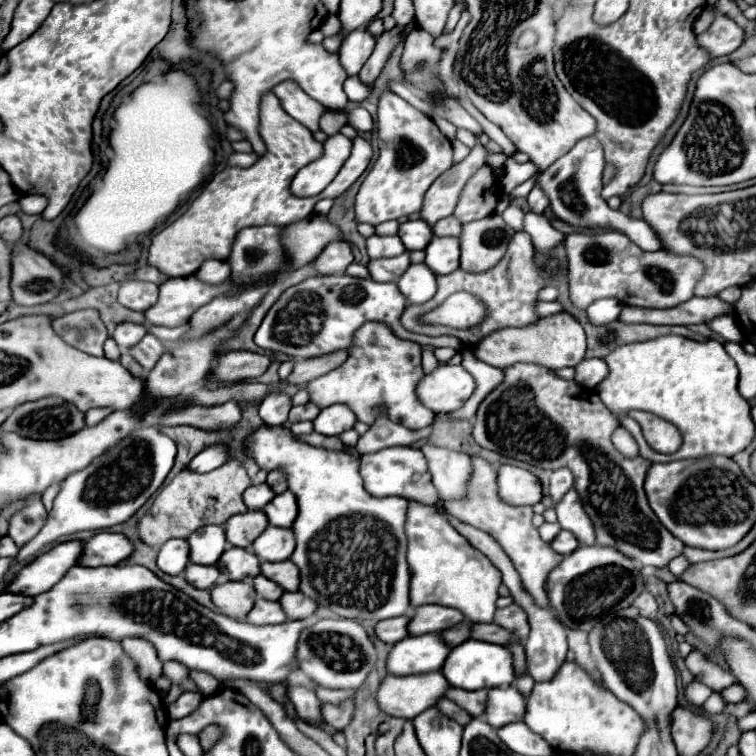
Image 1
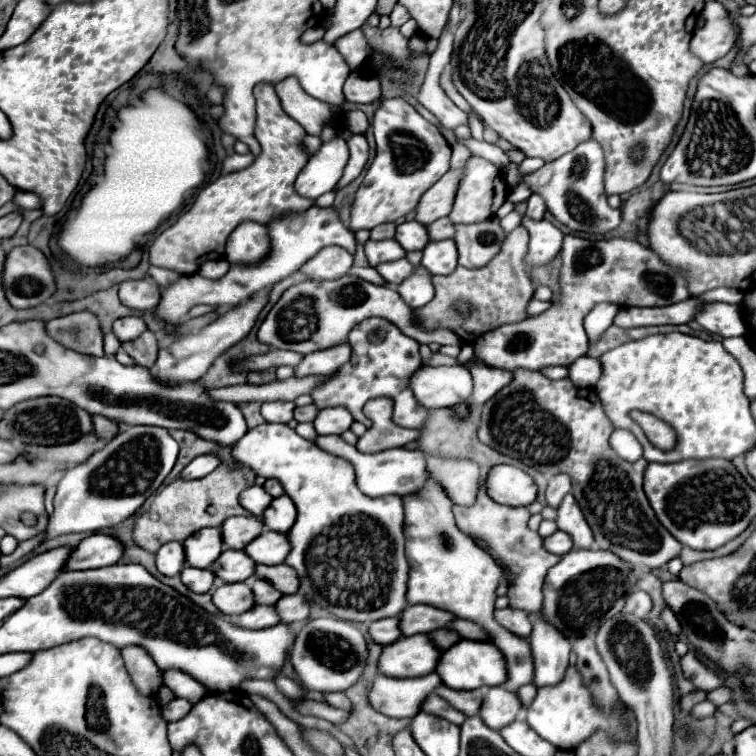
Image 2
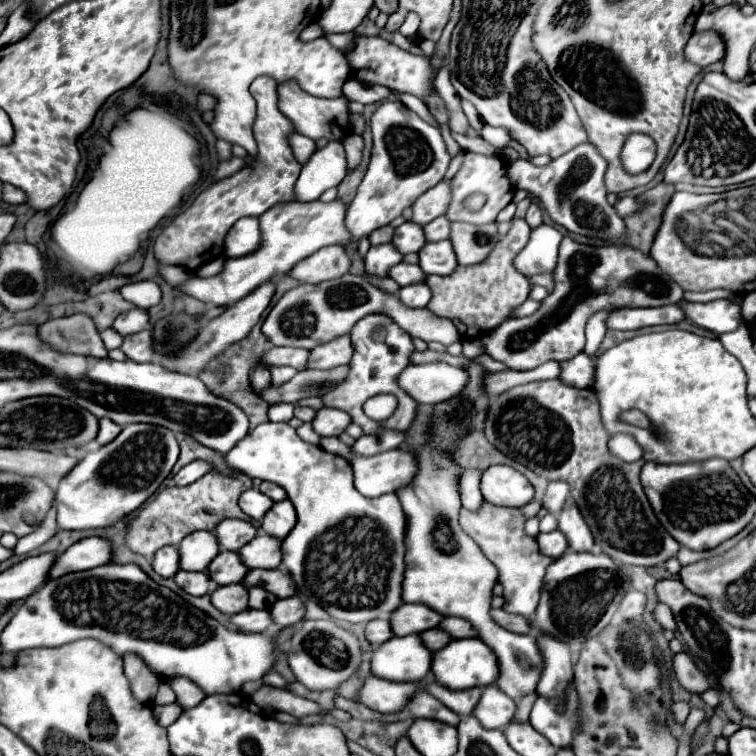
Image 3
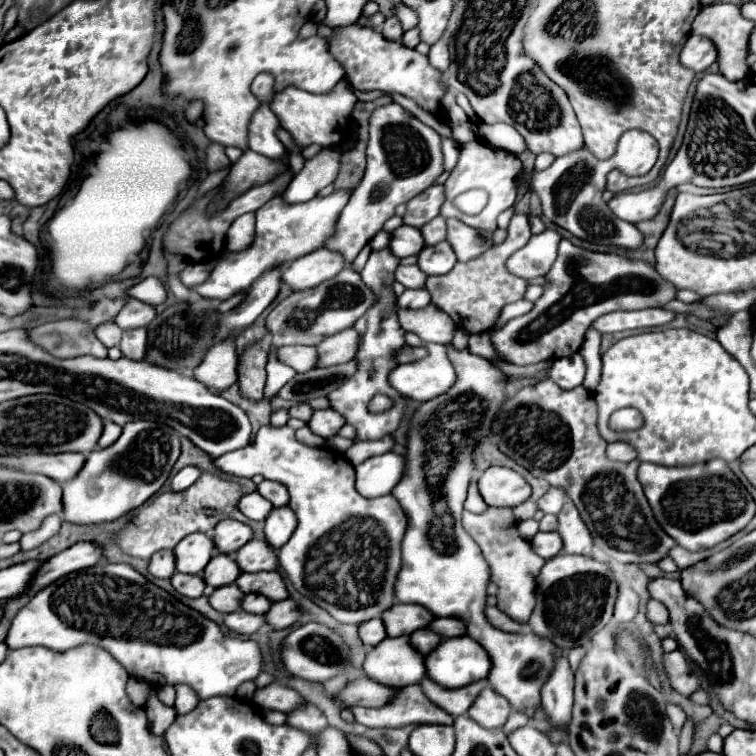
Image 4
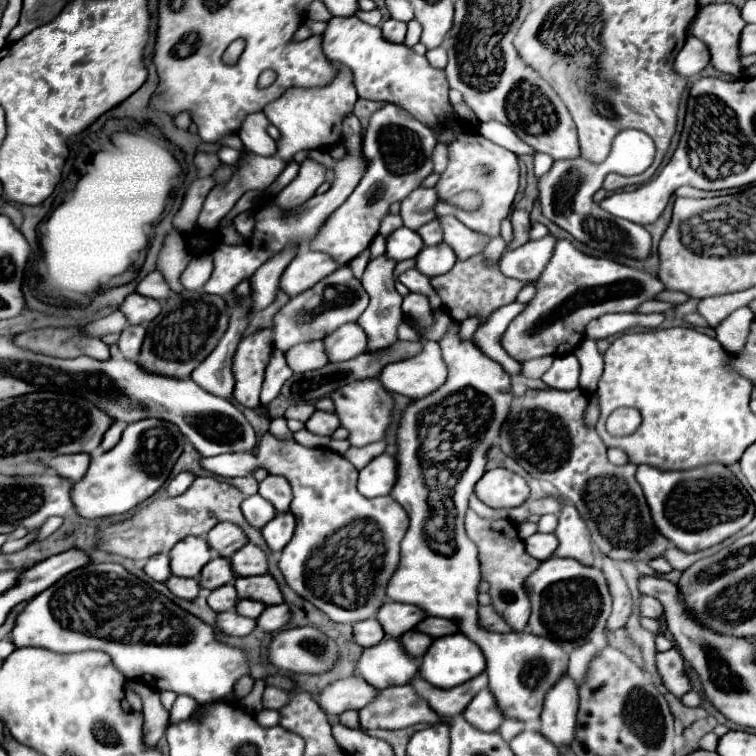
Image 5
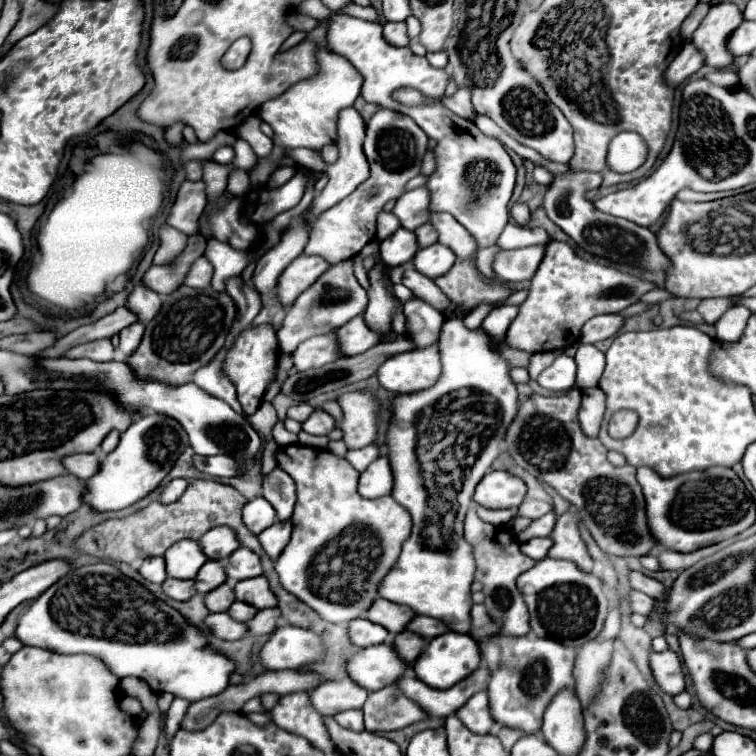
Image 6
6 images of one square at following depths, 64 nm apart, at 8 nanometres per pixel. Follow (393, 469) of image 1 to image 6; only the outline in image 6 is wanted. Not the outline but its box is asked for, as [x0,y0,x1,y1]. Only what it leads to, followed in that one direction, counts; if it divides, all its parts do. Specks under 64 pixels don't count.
[358,458,392,498]

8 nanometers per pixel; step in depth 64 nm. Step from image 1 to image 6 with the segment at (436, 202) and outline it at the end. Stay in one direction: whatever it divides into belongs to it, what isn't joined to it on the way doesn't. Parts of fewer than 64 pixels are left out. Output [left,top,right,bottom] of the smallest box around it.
[392,188,430,230]

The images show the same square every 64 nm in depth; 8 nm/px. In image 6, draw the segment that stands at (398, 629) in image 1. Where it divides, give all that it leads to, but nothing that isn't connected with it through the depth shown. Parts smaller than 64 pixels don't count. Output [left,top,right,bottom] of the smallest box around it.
[348,618,388,648]

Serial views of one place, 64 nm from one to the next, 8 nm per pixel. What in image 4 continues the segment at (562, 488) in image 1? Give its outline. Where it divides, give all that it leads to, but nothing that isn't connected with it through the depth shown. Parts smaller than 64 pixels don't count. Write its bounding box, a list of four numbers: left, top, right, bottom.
[538,488,564,514]

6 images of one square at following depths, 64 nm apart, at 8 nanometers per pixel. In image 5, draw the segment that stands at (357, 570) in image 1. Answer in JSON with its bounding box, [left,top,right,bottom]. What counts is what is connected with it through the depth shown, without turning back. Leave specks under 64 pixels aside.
[200,432,408,624]

